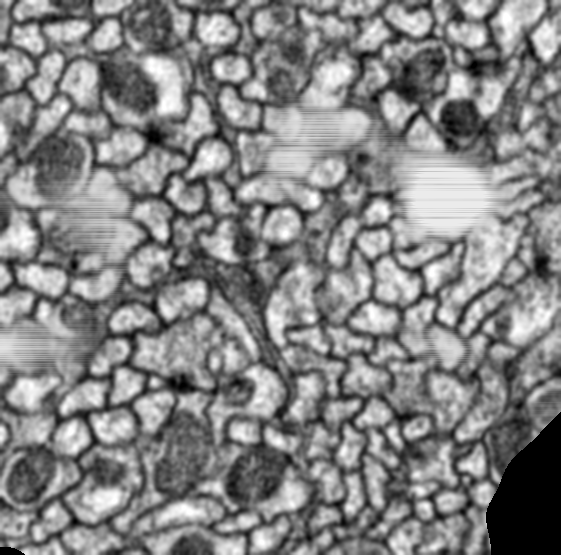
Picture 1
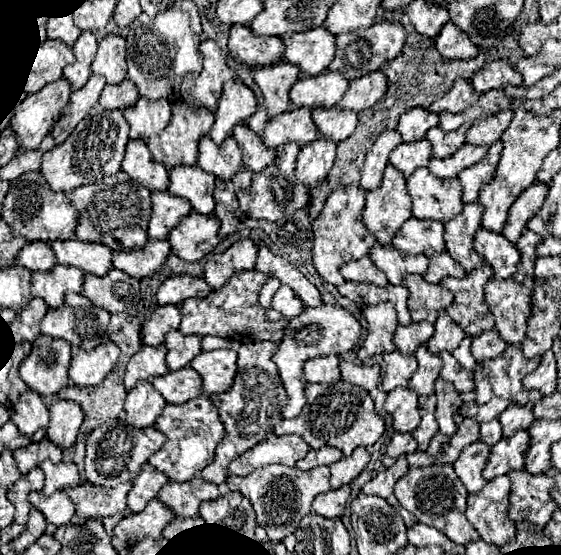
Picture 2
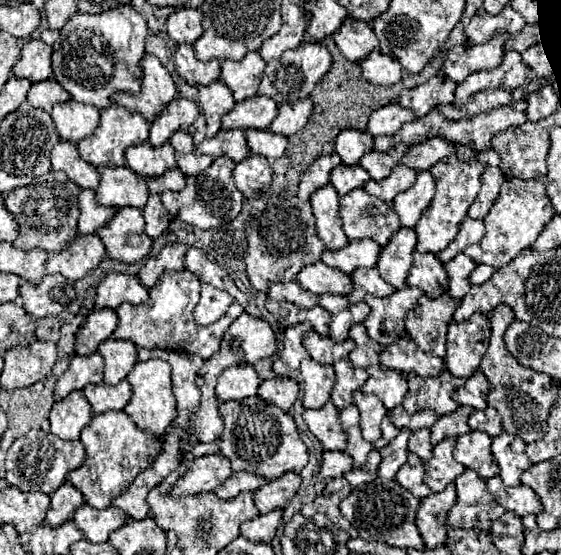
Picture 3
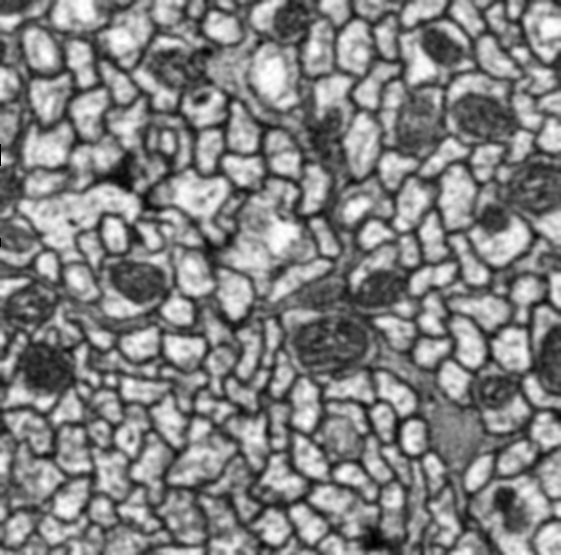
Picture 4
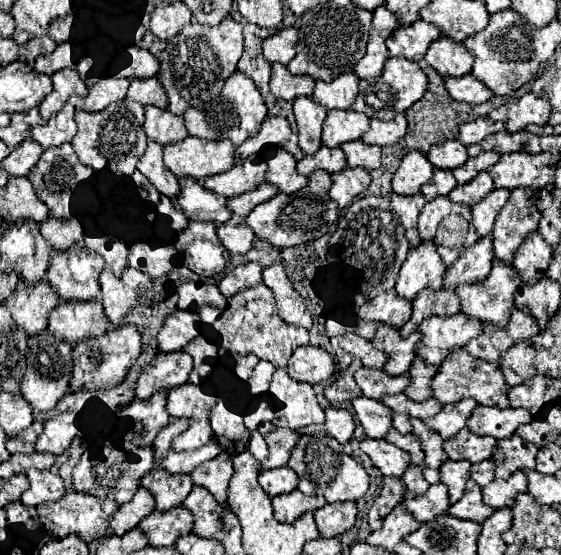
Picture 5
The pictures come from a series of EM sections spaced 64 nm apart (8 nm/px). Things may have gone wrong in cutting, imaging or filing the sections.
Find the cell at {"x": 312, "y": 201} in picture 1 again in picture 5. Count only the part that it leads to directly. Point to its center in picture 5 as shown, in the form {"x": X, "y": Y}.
{"x": 359, "y": 155}

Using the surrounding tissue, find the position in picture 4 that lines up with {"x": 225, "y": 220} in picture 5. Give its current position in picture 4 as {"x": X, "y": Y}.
{"x": 393, "y": 227}

